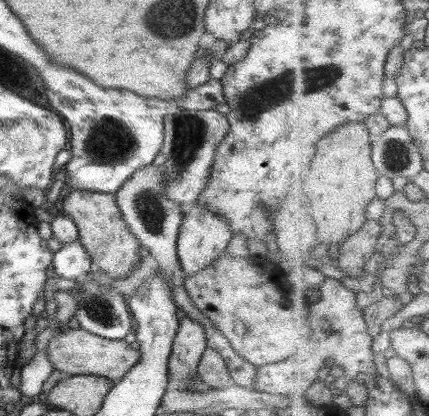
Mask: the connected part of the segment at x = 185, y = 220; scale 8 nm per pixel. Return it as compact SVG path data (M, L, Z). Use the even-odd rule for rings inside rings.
M196 205L184 213L175 245L178 263L183 274L190 277L197 271L208 267L215 259L224 256L226 243L231 237L232 234L229 232L228 224L217 213L212 213L201 205Z

